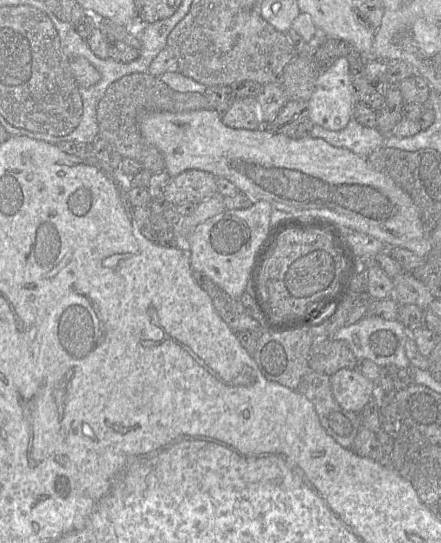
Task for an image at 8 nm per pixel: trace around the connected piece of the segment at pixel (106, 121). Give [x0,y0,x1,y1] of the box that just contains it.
[97,73,209,174]

